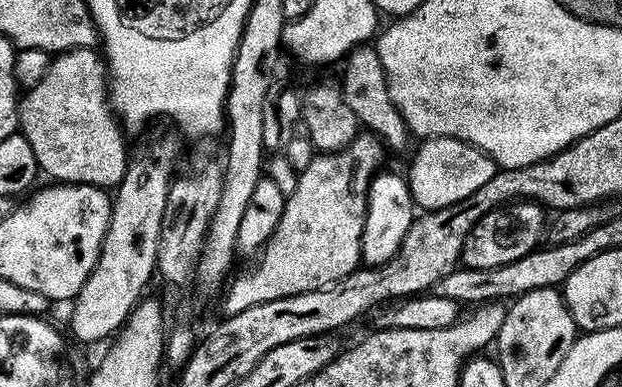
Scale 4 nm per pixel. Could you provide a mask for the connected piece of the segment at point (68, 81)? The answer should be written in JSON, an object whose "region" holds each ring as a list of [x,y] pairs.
{"region":[[[86,47],[85,49],[73,49],[72,51],[60,51],[52,58],[49,69],[45,73],[45,77],[41,77],[38,85],[33,85],[22,96],[21,106],[19,108],[19,131],[29,141],[30,148],[36,158],[38,170],[43,175],[52,175],[52,180],[61,183],[88,183],[100,189],[114,189],[127,175],[127,165],[129,162],[129,151],[127,155],[127,139],[124,128],[121,126],[120,120],[117,118],[109,98],[109,72],[104,56],[98,50]]]}

